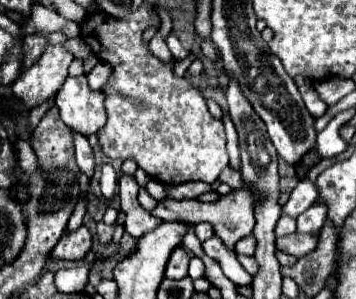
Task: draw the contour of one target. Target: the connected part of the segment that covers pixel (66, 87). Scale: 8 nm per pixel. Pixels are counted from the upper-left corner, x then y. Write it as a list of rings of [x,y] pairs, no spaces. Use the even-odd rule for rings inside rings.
[[[84,75],[68,77],[56,95],[62,121],[82,135],[98,133],[108,119],[106,93],[88,87]]]

